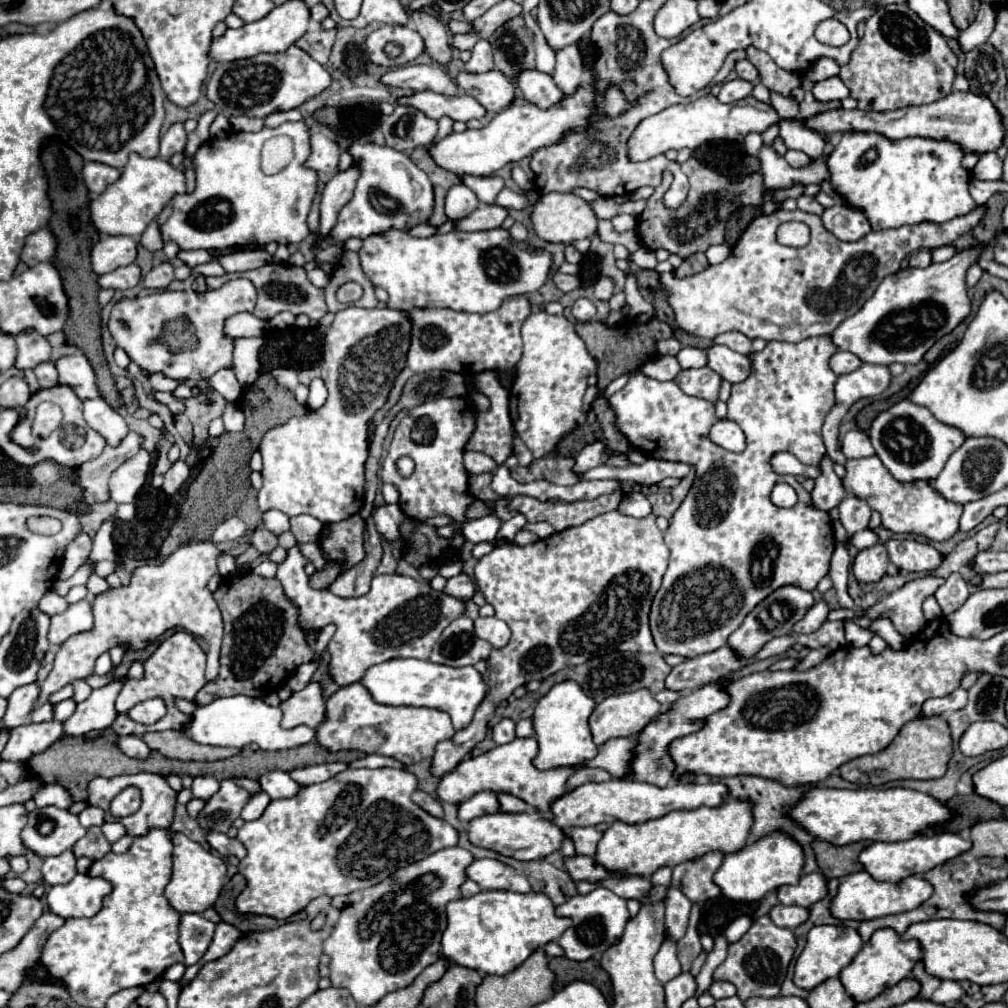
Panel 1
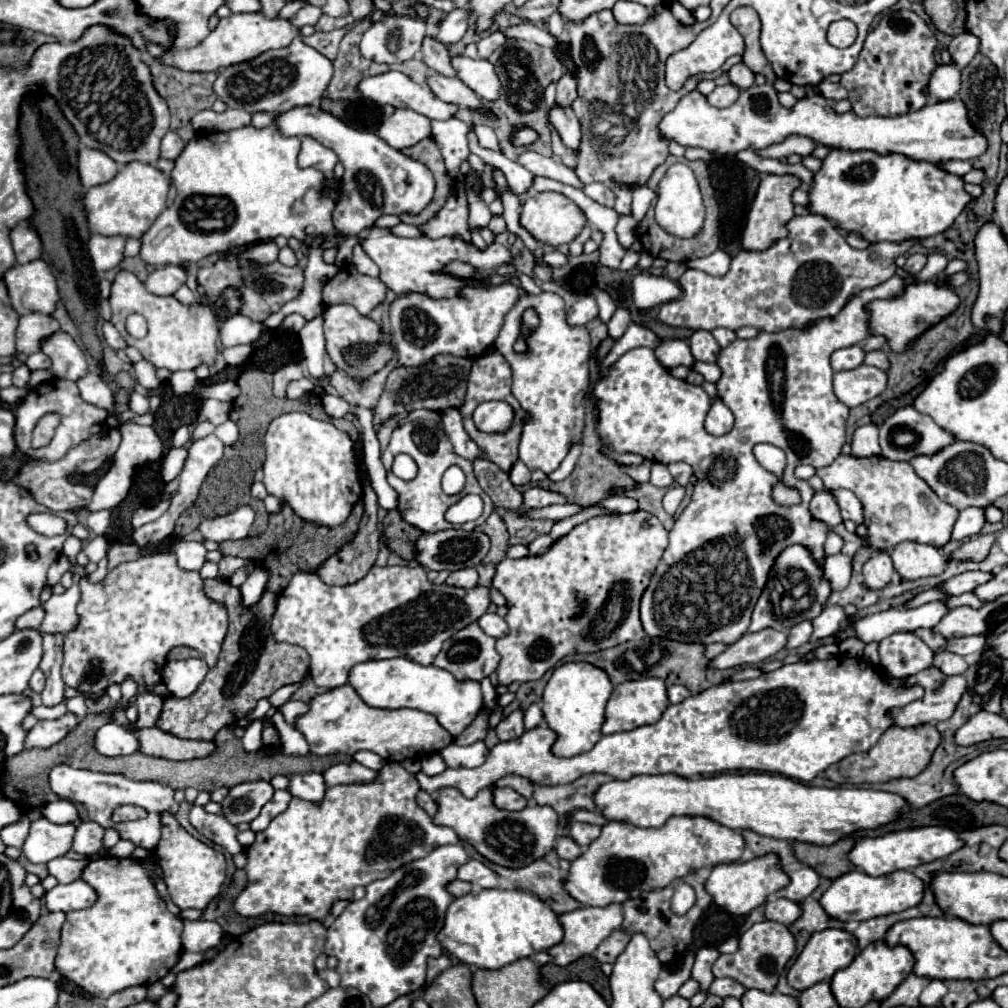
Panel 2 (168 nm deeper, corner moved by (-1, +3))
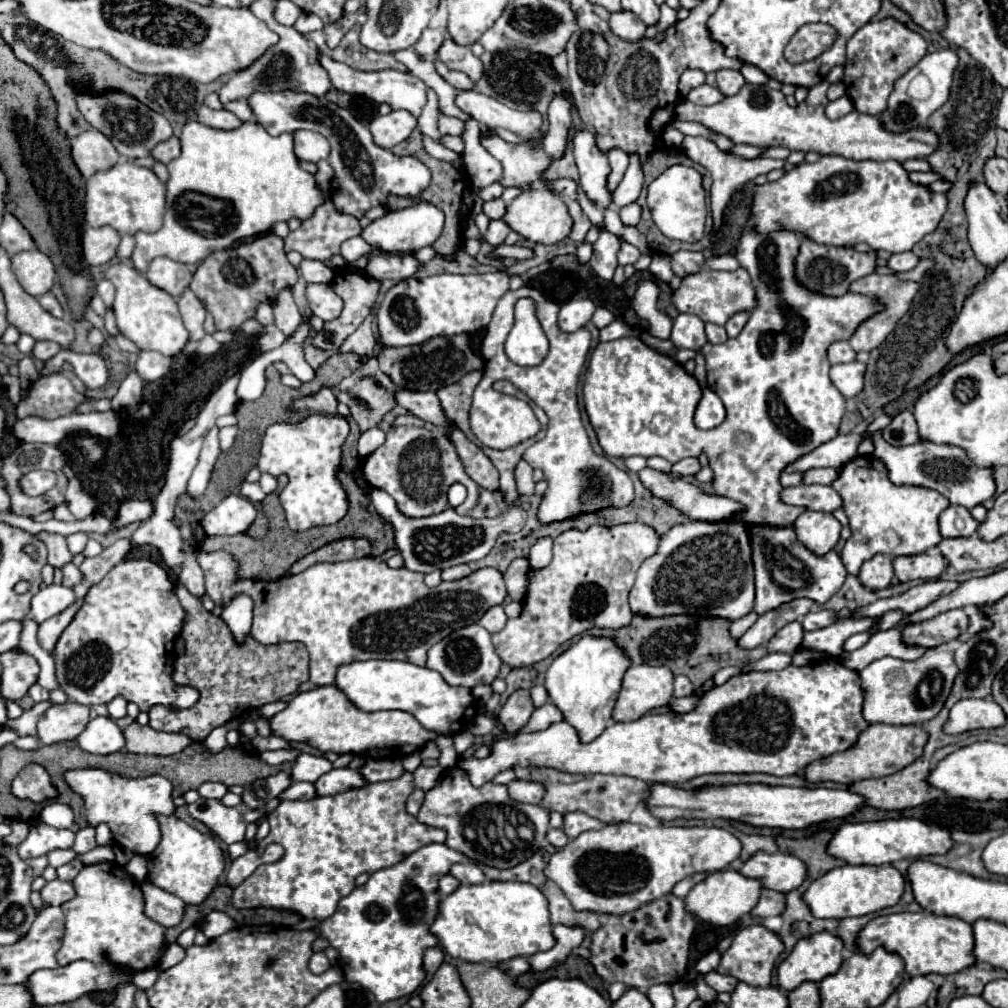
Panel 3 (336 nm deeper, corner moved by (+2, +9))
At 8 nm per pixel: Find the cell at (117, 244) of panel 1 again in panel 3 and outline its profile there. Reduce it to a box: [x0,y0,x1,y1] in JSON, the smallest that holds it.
[83,226,121,266]

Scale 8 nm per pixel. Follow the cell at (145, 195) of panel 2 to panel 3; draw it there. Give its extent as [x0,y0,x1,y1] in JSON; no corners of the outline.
[85,158,165,236]

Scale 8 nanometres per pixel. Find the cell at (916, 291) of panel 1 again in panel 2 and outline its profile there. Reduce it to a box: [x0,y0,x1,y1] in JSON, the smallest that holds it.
[868,280,960,352]

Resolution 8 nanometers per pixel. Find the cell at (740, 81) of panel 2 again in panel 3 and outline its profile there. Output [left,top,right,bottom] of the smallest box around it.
[717,70,745,96]

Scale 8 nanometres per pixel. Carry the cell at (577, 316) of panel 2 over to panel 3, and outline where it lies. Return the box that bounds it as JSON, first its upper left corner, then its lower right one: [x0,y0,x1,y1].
[559,297,595,332]

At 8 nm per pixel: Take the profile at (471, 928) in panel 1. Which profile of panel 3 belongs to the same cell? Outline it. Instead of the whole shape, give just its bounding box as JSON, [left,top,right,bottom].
[431,882,555,964]

